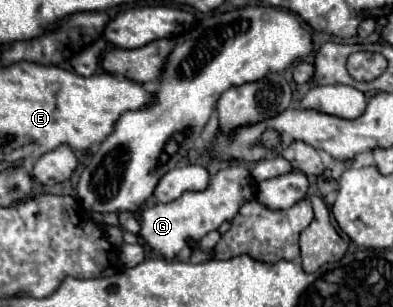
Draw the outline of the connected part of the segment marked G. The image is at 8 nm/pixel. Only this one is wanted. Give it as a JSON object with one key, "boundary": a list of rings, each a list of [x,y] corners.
{"boundary":[[[228,166],[210,178],[210,184],[202,192],[184,192],[178,200],[168,204],[154,204],[142,212],[142,230],[140,236],[152,246],[154,252],[186,262],[192,254],[186,240],[200,240],[208,232],[220,228],[224,222],[230,222],[238,214],[240,206],[255,197],[254,180],[246,166]]]}

